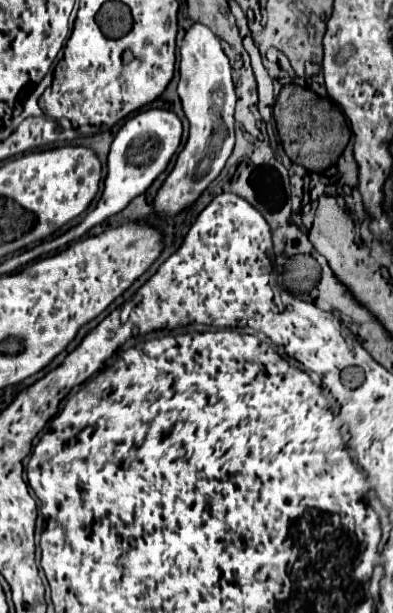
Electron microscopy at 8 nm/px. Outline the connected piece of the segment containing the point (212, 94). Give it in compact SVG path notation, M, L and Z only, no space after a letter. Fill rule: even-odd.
M193 24L183 38L181 78L177 92L191 128L185 148L179 152L171 174L157 192L155 210L161 216L173 216L181 212L187 204L195 202L201 196L201 192L219 176L235 144L235 132L233 132L235 88L231 82L229 58L225 56L219 38L203 24Z

